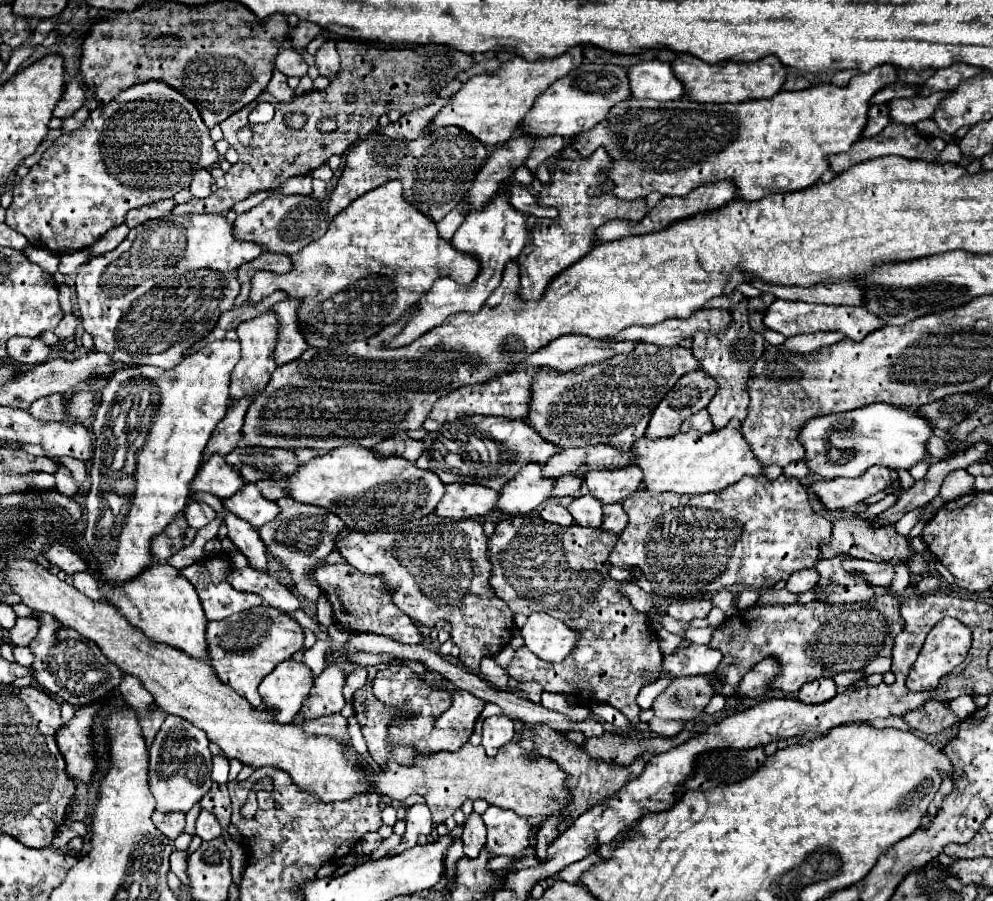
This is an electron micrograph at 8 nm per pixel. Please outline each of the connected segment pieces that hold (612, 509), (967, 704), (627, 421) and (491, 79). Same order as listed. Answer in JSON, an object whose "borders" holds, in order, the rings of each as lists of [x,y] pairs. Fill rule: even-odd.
{"borders":[[[[613,503],[613,505],[603,505],[603,525],[601,529],[605,531],[613,531],[613,533],[621,533],[627,525],[627,513],[623,511],[621,503]]],[[[963,695],[961,699],[953,699],[953,701],[949,701],[949,709],[955,713],[955,717],[957,719],[965,719],[965,717],[969,717],[977,707],[975,707],[975,703],[973,703],[973,699],[969,697],[969,695]]],[[[639,343],[633,353],[617,355],[605,359],[597,365],[585,365],[581,369],[573,369],[569,373],[553,373],[553,369],[541,369],[533,381],[533,397],[531,397],[531,411],[527,415],[527,423],[531,423],[537,433],[561,447],[567,447],[567,437],[589,437],[589,443],[609,443],[627,451],[637,439],[645,435],[649,425],[649,417],[653,409],[661,403],[661,399],[673,389],[675,381],[699,369],[701,363],[693,357],[691,349],[685,347],[661,347],[661,345],[645,345]]],[[[576,46],[567,51],[565,55],[551,59],[551,61],[535,61],[529,63],[523,57],[515,57],[507,63],[501,63],[501,67],[493,73],[483,73],[477,77],[471,77],[455,95],[453,101],[439,111],[439,115],[431,121],[431,127],[461,127],[475,135],[483,145],[503,145],[509,141],[521,127],[525,115],[537,101],[541,93],[553,81],[565,77],[569,71],[577,69],[584,61],[583,47]]]]}

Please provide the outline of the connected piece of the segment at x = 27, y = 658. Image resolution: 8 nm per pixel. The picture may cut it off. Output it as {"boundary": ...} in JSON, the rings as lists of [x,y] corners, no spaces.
{"boundary":[[[15,647],[13,655],[15,655],[15,663],[19,663],[19,665],[31,665],[33,663],[33,653],[29,647]]]}

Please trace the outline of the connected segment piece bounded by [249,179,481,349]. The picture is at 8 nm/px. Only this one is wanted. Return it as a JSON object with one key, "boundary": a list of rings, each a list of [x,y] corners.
{"boundary":[[[393,179],[385,185],[369,191],[361,199],[355,199],[347,209],[343,209],[329,223],[327,233],[301,249],[301,275],[291,271],[285,275],[257,271],[251,279],[251,301],[261,301],[261,297],[271,295],[281,289],[289,297],[303,299],[299,325],[311,347],[335,347],[337,343],[353,343],[379,333],[385,325],[395,323],[407,309],[417,303],[417,297],[441,277],[451,277],[461,285],[469,285],[479,273],[477,257],[457,251],[449,241],[439,237],[437,223],[429,221],[421,211],[413,209],[403,199],[401,181]]]}

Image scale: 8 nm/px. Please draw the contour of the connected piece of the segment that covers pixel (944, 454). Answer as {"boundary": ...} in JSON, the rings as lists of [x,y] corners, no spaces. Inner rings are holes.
{"boundary":[[[931,437],[927,441],[927,449],[929,449],[929,455],[933,455],[935,459],[947,459],[951,453],[949,453],[949,443],[941,437]]]}

